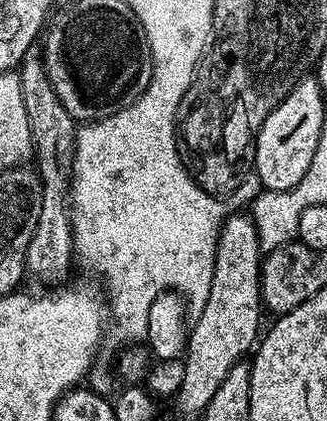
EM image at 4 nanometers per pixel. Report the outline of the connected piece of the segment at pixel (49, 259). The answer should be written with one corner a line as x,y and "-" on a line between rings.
32,50
23,55
23,60
17,69
19,85
21,86
21,98
25,102
25,118
29,118
29,130
31,131
31,143
33,145
34,159
39,159
37,171
39,180
43,184
43,197
41,198
41,214
37,218
37,230
33,230
33,238
29,238
29,250
27,251
26,275
36,276
44,280
44,285
55,286
67,276
71,264
73,268
73,234
71,233
71,213
69,211
69,193
73,188
71,180
71,159
75,156
75,128
77,121
65,110
61,98
57,98
57,90
53,90
53,82
49,82
49,76
43,65
40,53

